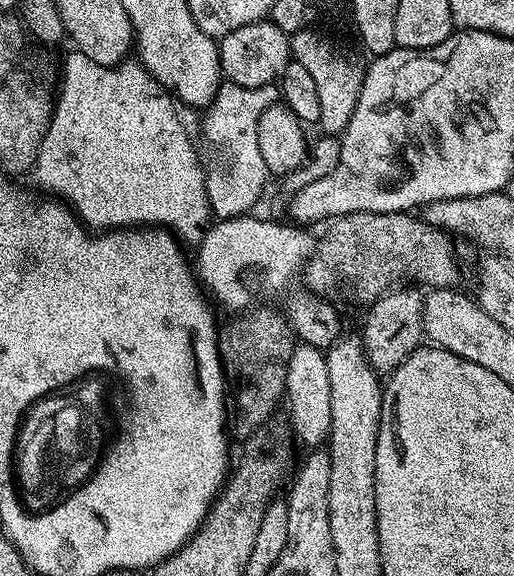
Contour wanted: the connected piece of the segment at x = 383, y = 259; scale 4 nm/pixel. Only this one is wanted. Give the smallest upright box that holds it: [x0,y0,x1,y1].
[303,212,461,306]

